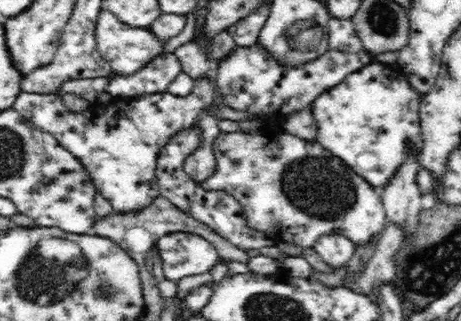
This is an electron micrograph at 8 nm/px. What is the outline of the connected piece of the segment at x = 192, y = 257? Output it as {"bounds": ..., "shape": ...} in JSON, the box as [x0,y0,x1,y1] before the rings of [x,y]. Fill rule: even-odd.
{"bounds":[156,232,219,282],"shape":[[[192,232],[166,234],[156,246],[162,257],[163,277],[174,282],[209,271],[219,260],[216,247]]]}

